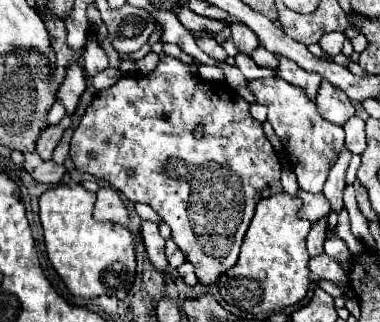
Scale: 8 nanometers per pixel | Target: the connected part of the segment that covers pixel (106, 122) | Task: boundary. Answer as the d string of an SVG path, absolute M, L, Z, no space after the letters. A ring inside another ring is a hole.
M164 57L158 67L150 73L150 75L142 75L142 73L134 73L134 75L124 75L120 77L112 87L104 89L104 91L98 91L94 101L90 103L90 107L86 109L78 129L74 131L72 135L72 145L70 145L70 157L76 165L76 169L84 171L84 173L90 173L102 181L106 181L108 185L116 187L120 193L124 193L124 197L128 197L132 203L148 203L160 217L162 221L170 227L172 231L172 241L184 251L186 259L196 267L196 277L200 283L204 285L210 285L214 283L224 271L228 271L230 267L236 265L238 261L238 251L240 251L240 245L242 245L242 239L244 239L244 233L254 217L254 211L256 211L256 203L266 199L266 197L272 197L276 193L282 191L282 185L280 185L280 161L270 145L270 141L266 139L264 135L264 129L262 129L262 123L254 121L250 117L250 103L244 101L236 91L232 91L226 83L210 83L210 81L204 81L198 73L192 73L182 61L174 59L174 57ZM196 127L202 127L202 137L196 139L194 137L194 129ZM128 169L134 169L134 177L128 177Z

